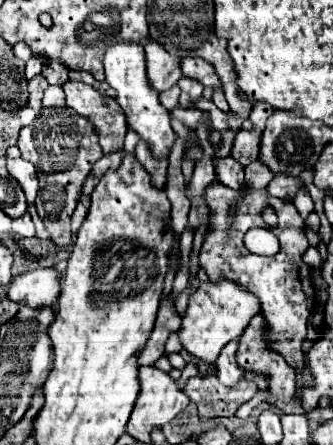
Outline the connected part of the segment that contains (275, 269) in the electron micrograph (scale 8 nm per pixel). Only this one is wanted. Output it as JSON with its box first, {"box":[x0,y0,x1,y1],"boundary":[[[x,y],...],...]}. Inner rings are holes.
{"box":[199,181,315,387],"boundary":[[[213,181],[205,187],[203,197],[209,205],[209,231],[205,235],[199,253],[199,265],[207,271],[211,281],[227,277],[241,283],[241,287],[253,291],[259,297],[261,313],[265,315],[267,325],[271,329],[269,331],[269,339],[273,341],[271,347],[275,351],[281,351],[281,355],[285,355],[285,359],[289,359],[289,363],[297,367],[297,387],[299,387],[303,371],[301,341],[307,335],[307,319],[315,303],[315,289],[309,279],[309,267],[301,261],[301,255],[309,247],[307,235],[303,231],[303,217],[297,213],[293,203],[271,197],[267,189],[233,191],[231,187],[221,185],[221,181]],[[267,205],[271,205],[279,213],[279,225],[271,231],[279,239],[281,249],[273,257],[255,255],[243,243],[243,235],[251,227],[267,227],[259,215],[261,207]]]}

